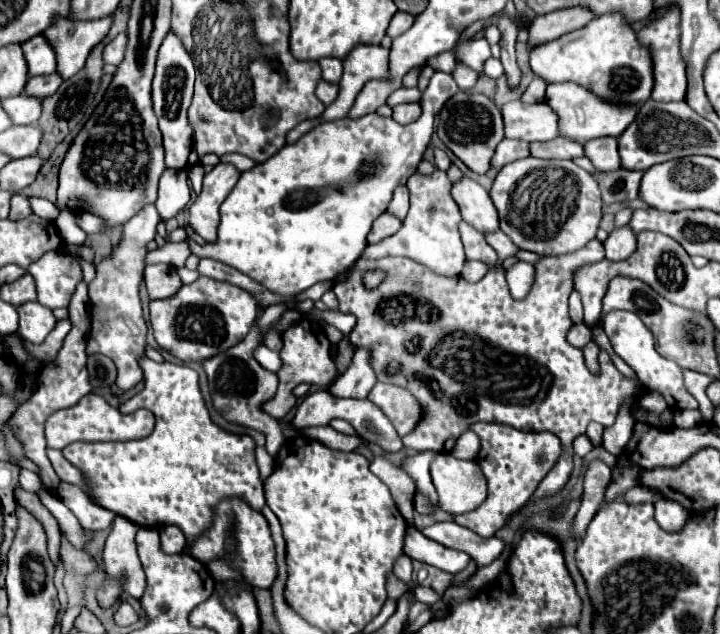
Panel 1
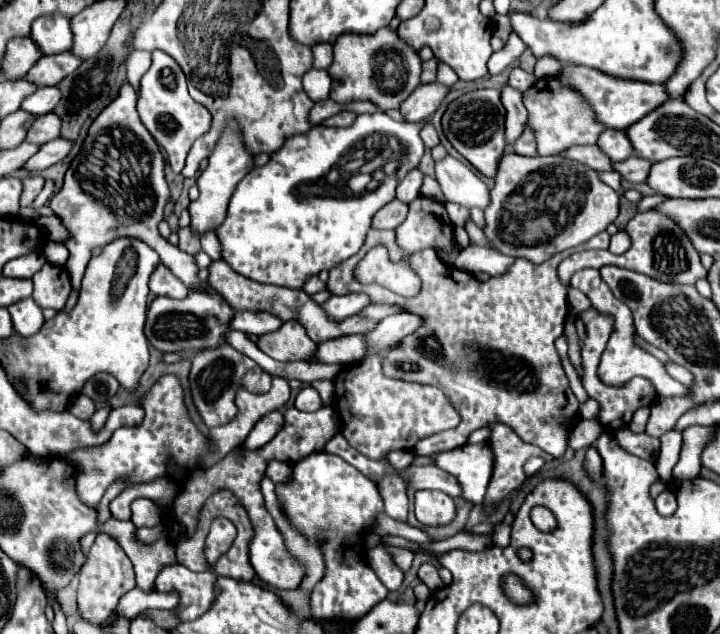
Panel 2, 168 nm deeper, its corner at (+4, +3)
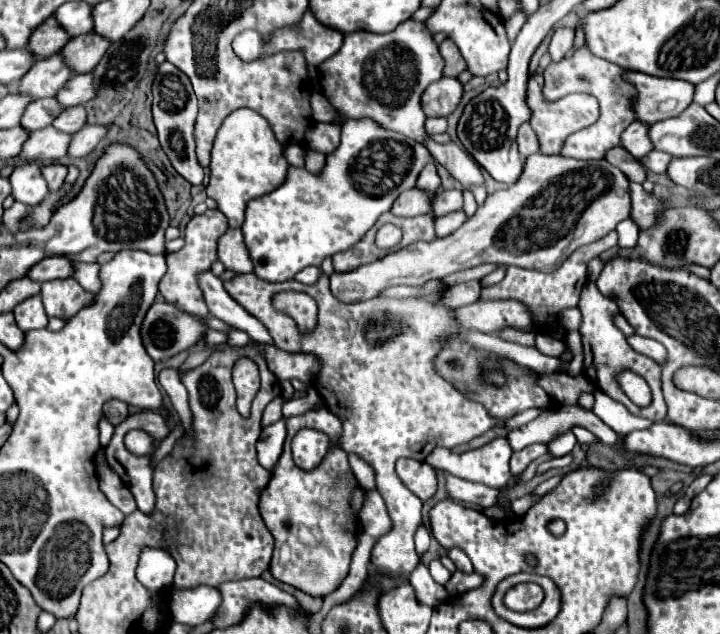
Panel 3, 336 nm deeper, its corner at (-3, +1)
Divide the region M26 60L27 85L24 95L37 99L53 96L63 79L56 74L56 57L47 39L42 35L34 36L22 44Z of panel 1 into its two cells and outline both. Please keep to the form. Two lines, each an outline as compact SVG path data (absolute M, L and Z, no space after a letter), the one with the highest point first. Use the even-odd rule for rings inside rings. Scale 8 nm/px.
M42 35L34 36L22 44L22 52L26 60L26 76L49 76L56 73L56 57L47 39Z
M56 73L49 76L34 76L34 78L27 79L23 93L32 98L45 99L53 96L62 82L63 79Z

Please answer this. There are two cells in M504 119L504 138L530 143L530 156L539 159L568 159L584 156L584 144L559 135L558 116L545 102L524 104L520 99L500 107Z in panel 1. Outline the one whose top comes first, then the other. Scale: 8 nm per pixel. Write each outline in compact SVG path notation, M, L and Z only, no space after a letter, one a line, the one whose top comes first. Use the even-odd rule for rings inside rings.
M520 99L500 107L504 119L504 138L523 142L545 142L555 139L558 116L545 102L524 104Z
M558 136L545 142L530 143L530 156L539 159L568 159L584 156L584 144Z

